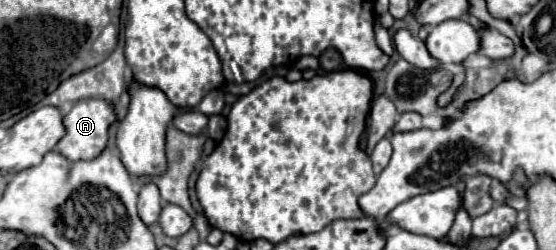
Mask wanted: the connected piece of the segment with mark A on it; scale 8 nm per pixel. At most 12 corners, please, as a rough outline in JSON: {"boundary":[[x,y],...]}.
{"boundary":[[79,99],[63,117],[57,151],[67,161],[95,159],[107,145],[113,107]]}

